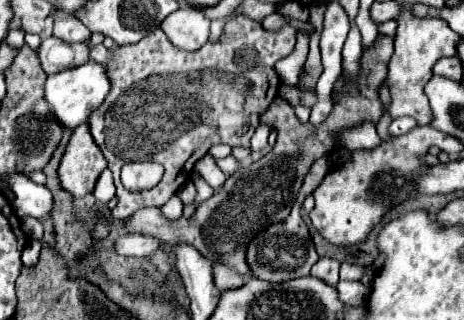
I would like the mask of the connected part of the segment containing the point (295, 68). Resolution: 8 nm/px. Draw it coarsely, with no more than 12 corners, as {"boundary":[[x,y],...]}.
{"boundary":[[297,30],[295,54],[277,62],[283,84],[297,84],[307,60],[309,34]]}

